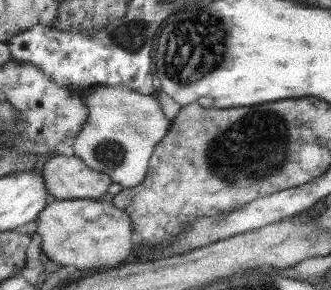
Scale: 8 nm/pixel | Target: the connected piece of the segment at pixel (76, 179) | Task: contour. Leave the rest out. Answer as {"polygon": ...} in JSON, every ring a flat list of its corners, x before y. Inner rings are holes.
{"polygon":[[73,154,56,155,43,164,43,182,56,200,88,198,96,201,110,184,110,176,92,170]]}

